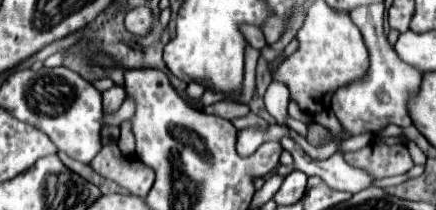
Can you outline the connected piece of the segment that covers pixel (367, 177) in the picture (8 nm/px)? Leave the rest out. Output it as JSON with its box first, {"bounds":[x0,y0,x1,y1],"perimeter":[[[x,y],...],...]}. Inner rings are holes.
{"bounds":[273,139,375,193],"perimeter":[[[281,139],[283,147],[289,147],[291,155],[293,155],[293,165],[279,165],[273,175],[285,177],[291,173],[291,169],[299,169],[307,175],[317,175],[321,177],[329,187],[339,189],[339,191],[349,191],[349,193],[357,193],[363,191],[367,187],[375,185],[375,177],[359,167],[351,167],[349,163],[345,163],[341,153],[331,155],[325,161],[317,161],[311,159],[299,145],[295,145],[291,139]]]}

